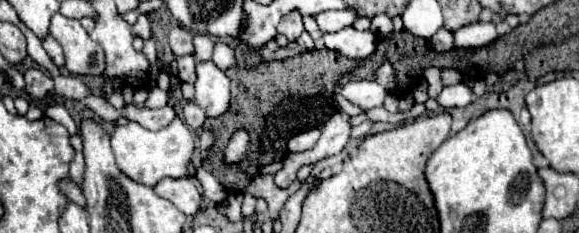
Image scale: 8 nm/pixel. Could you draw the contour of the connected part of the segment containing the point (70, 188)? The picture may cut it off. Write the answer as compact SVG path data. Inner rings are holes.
M63 181L63 183L61 183L61 189L63 189L63 193L65 193L73 203L85 207L85 197L83 197L81 189L79 189L73 181Z

